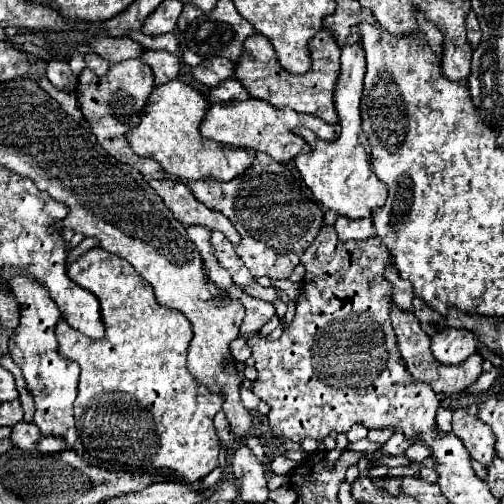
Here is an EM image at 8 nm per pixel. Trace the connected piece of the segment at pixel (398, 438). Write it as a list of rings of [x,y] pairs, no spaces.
[[[393,435],[379,451],[381,451],[383,455],[385,455],[385,453],[387,453],[387,455],[397,455],[397,453],[401,455],[401,453],[405,453],[405,449],[409,449],[409,447],[411,447],[411,445],[409,445],[409,439],[405,439],[403,435]]]

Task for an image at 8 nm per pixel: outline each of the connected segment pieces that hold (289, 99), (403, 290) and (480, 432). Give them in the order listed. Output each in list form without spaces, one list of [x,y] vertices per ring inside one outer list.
[[[319,31],[311,41],[309,41],[309,57],[311,57],[311,69],[303,75],[295,75],[279,67],[275,53],[271,51],[271,45],[265,43],[265,37],[261,33],[251,35],[243,43],[243,53],[241,59],[235,63],[235,79],[247,89],[247,93],[253,99],[267,101],[269,105],[281,109],[289,107],[297,113],[309,113],[315,115],[331,125],[337,123],[335,107],[333,107],[333,89],[337,85],[337,75],[339,75],[339,45],[327,31]]]
[[[393,263],[387,265],[387,269],[385,269],[385,279],[387,279],[387,281],[391,283],[391,287],[393,287],[393,303],[395,303],[399,309],[409,311],[409,309],[411,309],[413,295],[415,295],[411,283],[405,281],[405,279],[401,279],[401,277],[397,275],[397,269],[393,267]]]
[[[457,407],[453,411],[453,435],[457,435],[469,455],[479,461],[483,467],[487,467],[493,461],[493,431],[487,423],[481,423],[481,419],[475,415],[465,413],[465,407]]]

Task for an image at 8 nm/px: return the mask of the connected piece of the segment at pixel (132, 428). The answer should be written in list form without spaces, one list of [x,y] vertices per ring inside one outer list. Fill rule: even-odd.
[[[93,247],[85,251],[77,261],[69,265],[67,273],[71,281],[81,285],[83,289],[89,289],[99,299],[101,321],[105,323],[105,335],[97,341],[85,339],[85,335],[67,327],[63,319],[57,323],[57,331],[55,331],[59,341],[59,353],[67,359],[73,359],[81,367],[79,395],[75,399],[75,423],[77,423],[79,439],[85,447],[85,455],[101,461],[115,459],[115,465],[127,471],[171,469],[183,481],[197,483],[217,467],[219,437],[213,427],[213,417],[221,409],[221,403],[225,399],[221,399],[221,395],[213,395],[209,389],[199,387],[197,379],[189,375],[187,347],[193,337],[189,319],[179,311],[161,307],[155,301],[151,285],[145,279],[141,279],[135,273],[135,269],[129,267],[129,263],[125,263],[125,259],[107,253],[101,247]],[[115,393],[123,395],[123,399],[131,399],[131,401],[121,401],[121,407],[125,405],[125,409],[113,413],[113,409],[117,407],[109,407],[107,413],[95,413],[103,405],[101,401],[117,399]]]

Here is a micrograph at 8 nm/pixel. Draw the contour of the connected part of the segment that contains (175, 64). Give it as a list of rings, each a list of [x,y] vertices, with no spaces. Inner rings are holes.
[[[147,49],[147,51],[143,51],[141,59],[143,59],[143,63],[147,63],[153,69],[157,85],[167,83],[171,79],[177,79],[177,75],[179,75],[181,63],[179,63],[177,55],[171,55],[167,51],[151,51],[151,49]]]

